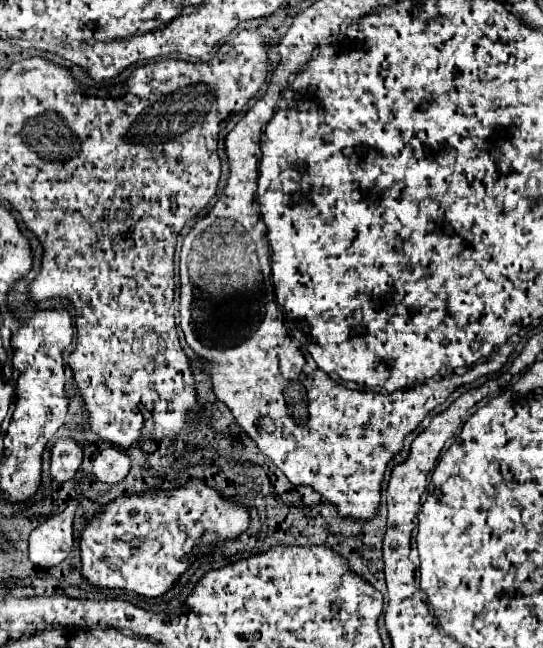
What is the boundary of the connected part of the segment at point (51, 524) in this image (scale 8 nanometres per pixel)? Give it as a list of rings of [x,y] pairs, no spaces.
[[[80,498],[68,502],[65,510],[40,524],[30,534],[30,562],[40,568],[60,564],[72,550],[73,519]]]

